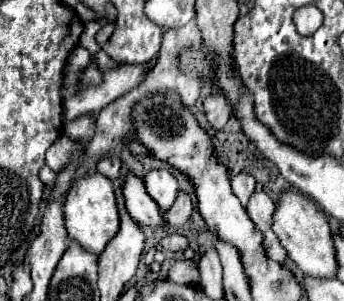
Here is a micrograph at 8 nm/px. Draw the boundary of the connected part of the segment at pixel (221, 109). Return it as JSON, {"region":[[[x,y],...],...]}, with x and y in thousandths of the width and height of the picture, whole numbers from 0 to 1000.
{"region":[[[610,309],[610,316],[593,322],[593,375],[599,375],[605,409],[628,435],[640,435],[657,415],[657,402],[669,395],[669,382],[674,382],[669,355],[657,349],[657,329],[645,316],[634,316],[634,309]]]}

